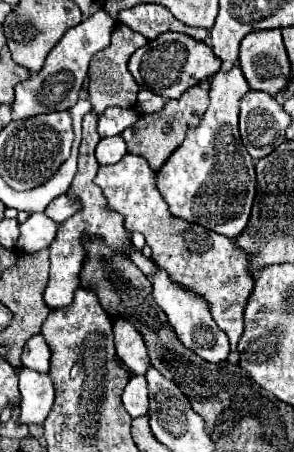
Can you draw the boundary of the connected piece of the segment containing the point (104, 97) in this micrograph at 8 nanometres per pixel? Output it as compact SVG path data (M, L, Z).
M118 24L114 34L112 34L112 42L106 50L100 50L98 54L94 54L94 58L90 60L90 70L88 70L88 78L90 78L90 102L92 108L96 110L96 114L102 114L108 106L120 106L120 108L134 108L136 104L136 94L138 94L138 84L134 82L132 74L128 72L128 60L130 56L144 46L148 40L134 32L132 28Z

